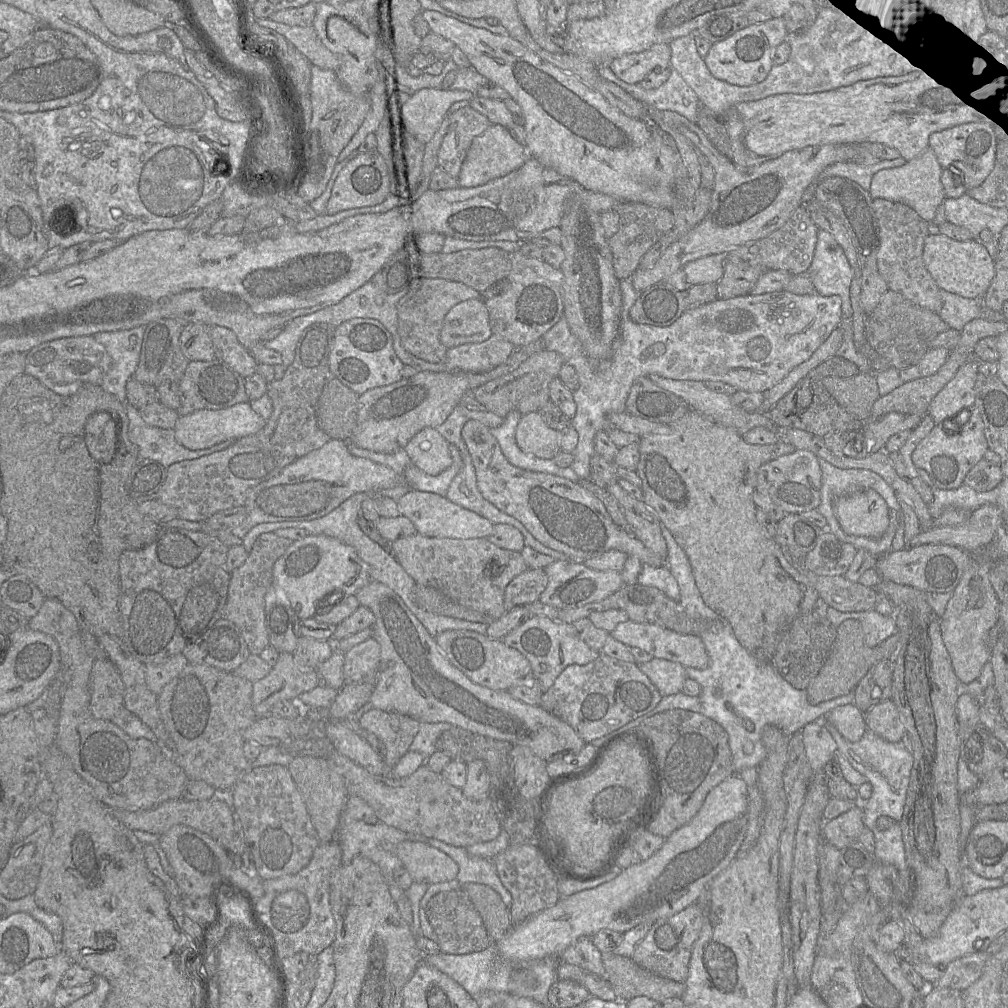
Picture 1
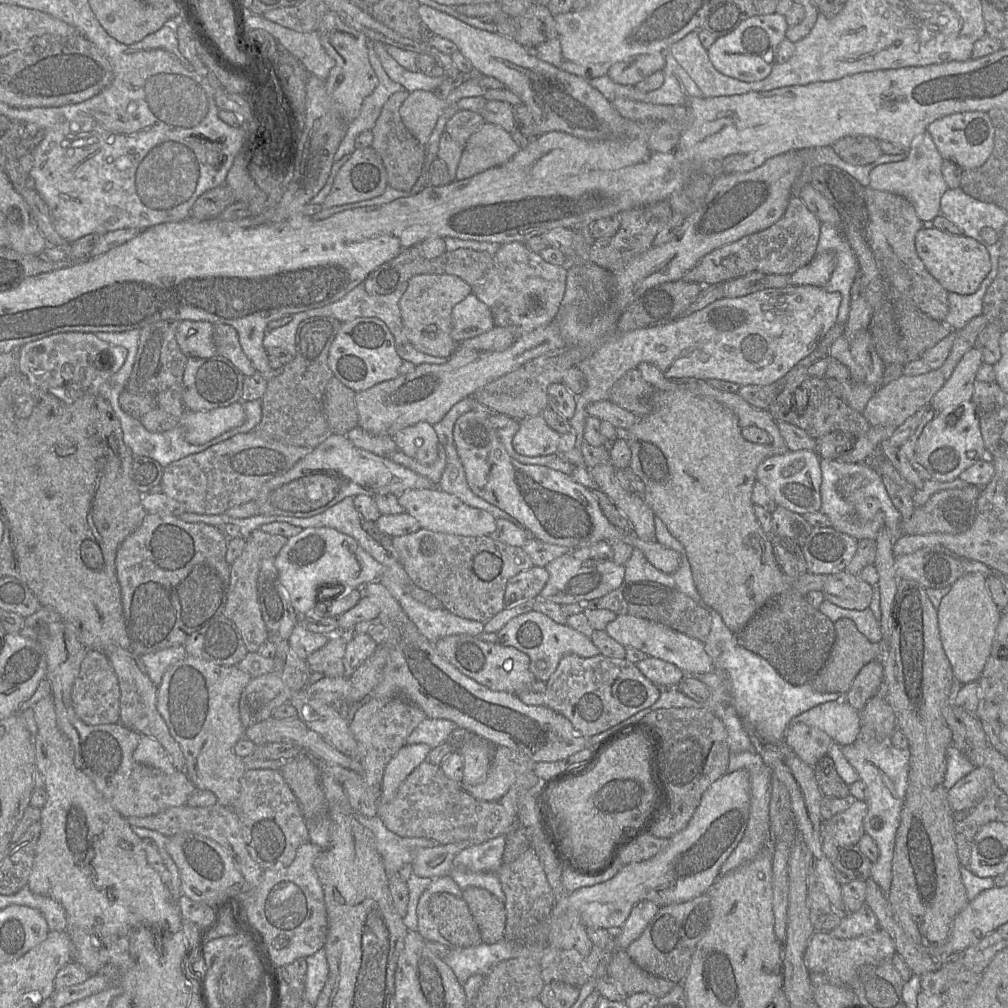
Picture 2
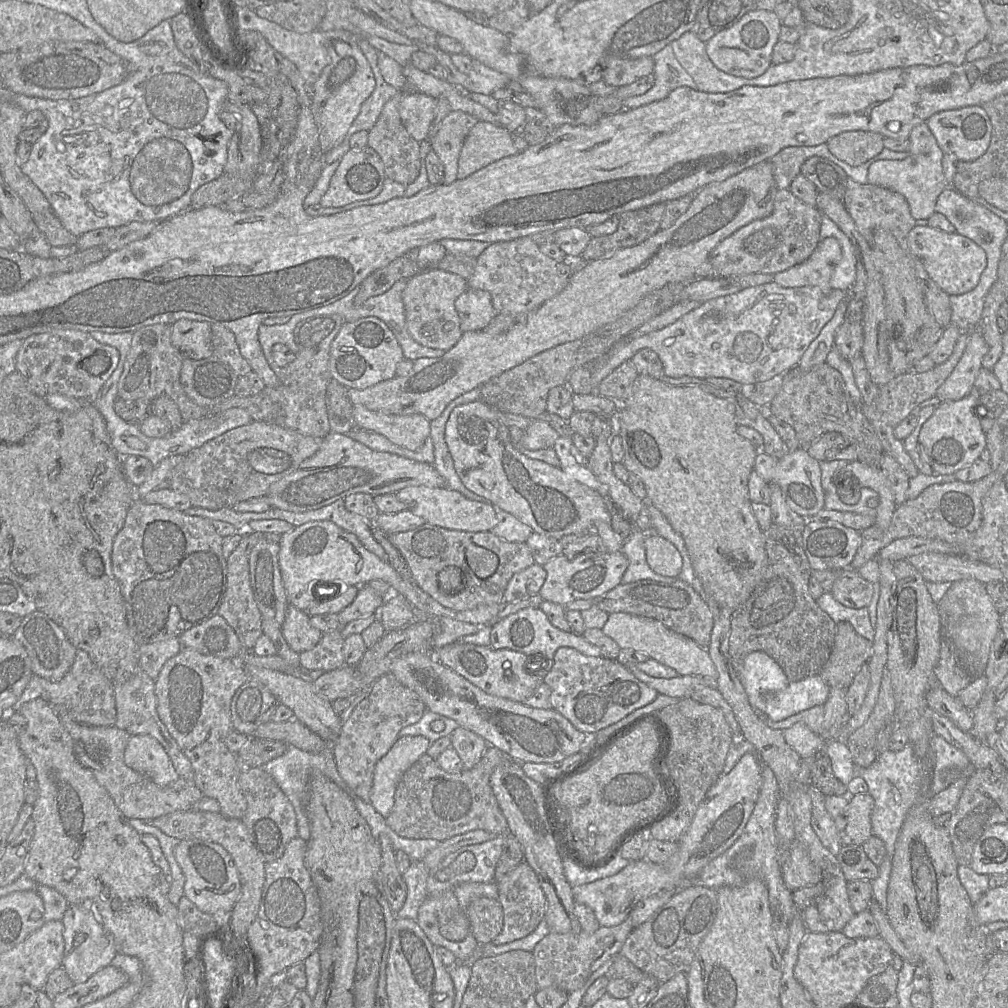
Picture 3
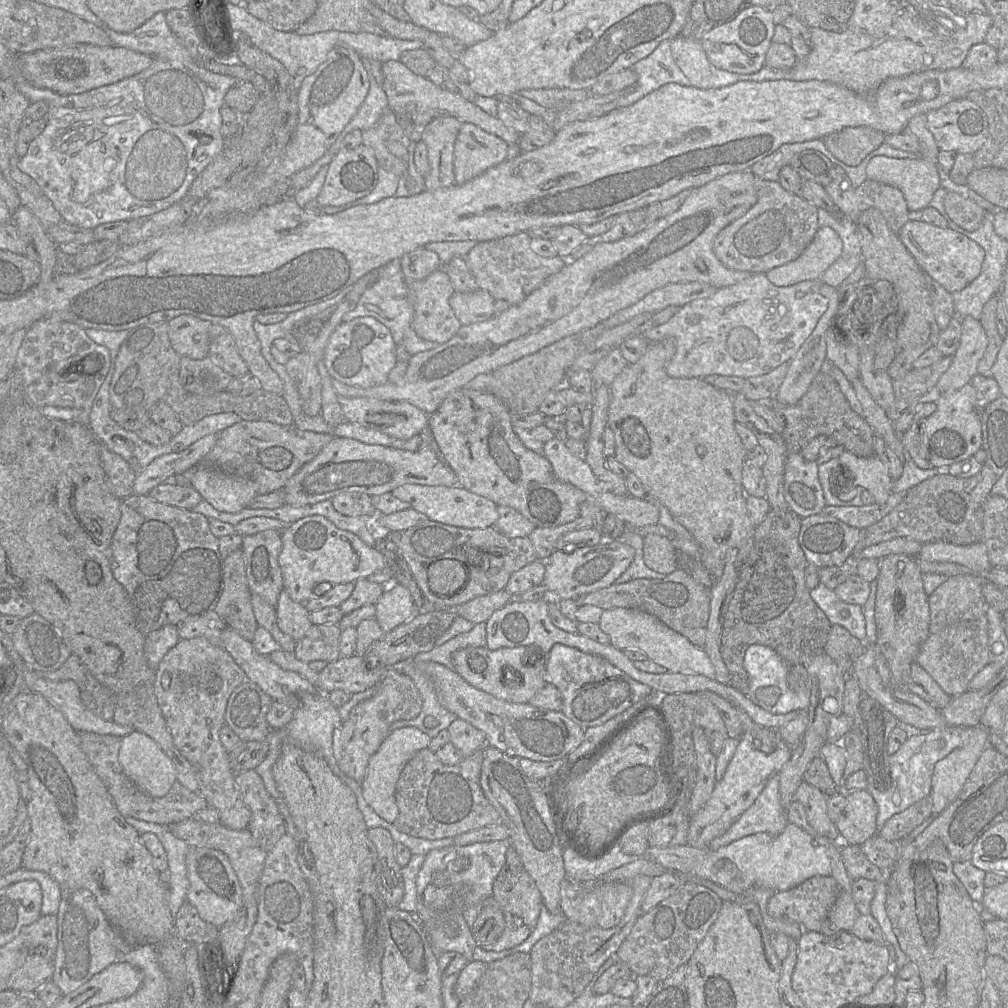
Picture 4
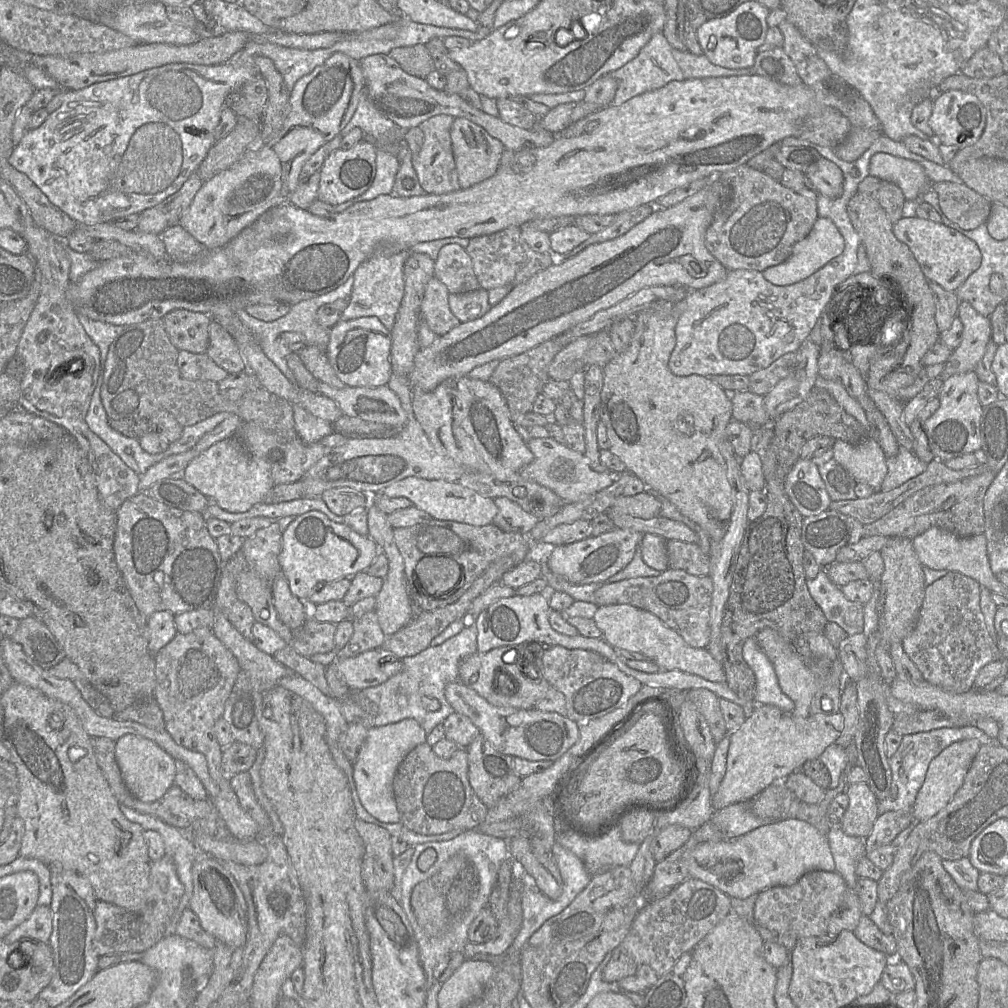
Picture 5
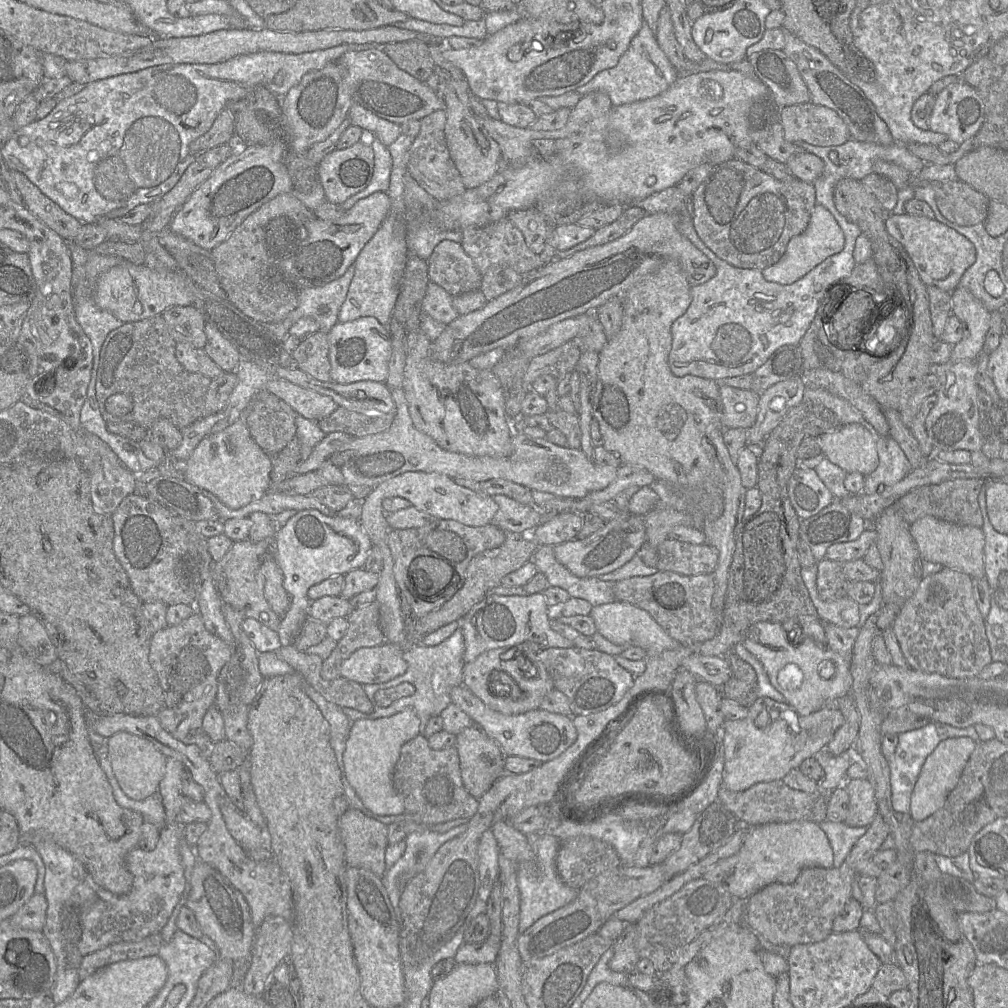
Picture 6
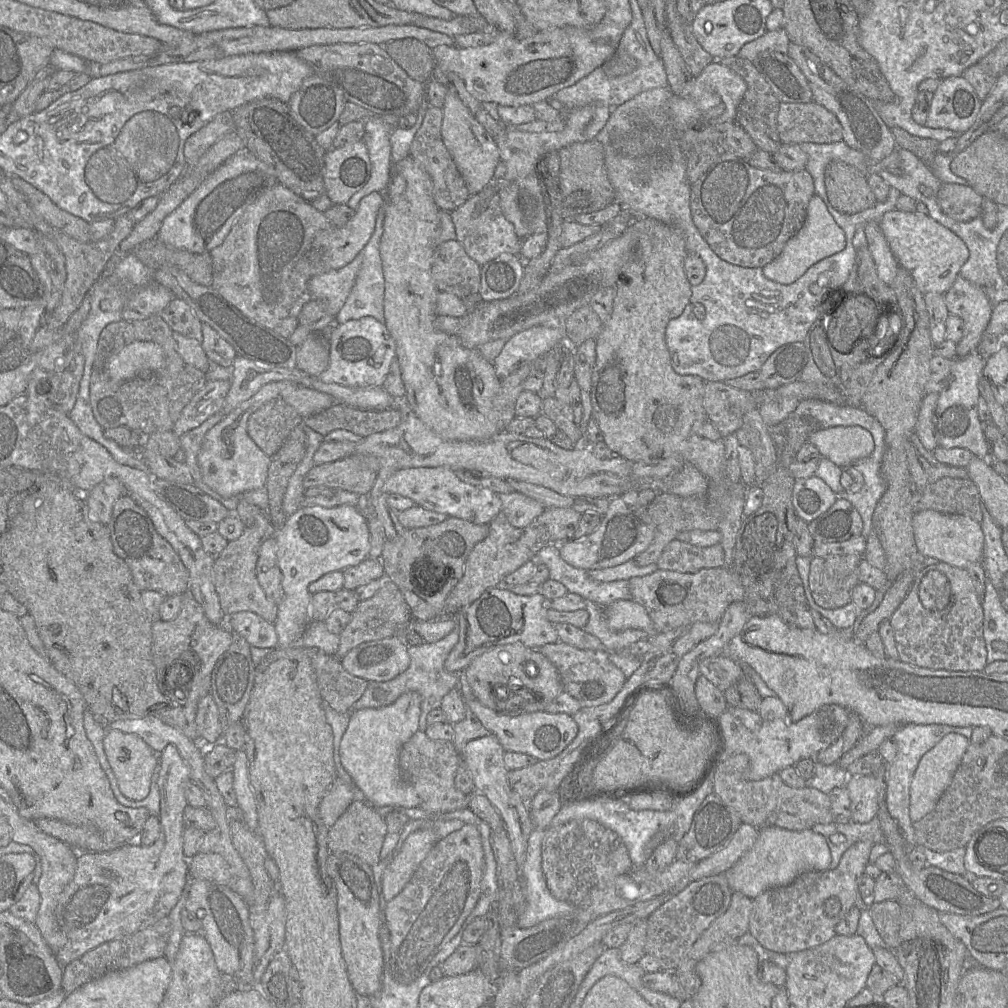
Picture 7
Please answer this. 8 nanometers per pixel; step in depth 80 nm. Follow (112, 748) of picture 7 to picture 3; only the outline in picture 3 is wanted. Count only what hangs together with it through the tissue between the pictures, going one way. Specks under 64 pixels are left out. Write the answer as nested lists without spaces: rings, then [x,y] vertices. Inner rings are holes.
[[[131,735],[124,762],[133,770],[149,776],[159,786],[166,786],[179,778],[163,746],[150,735]]]

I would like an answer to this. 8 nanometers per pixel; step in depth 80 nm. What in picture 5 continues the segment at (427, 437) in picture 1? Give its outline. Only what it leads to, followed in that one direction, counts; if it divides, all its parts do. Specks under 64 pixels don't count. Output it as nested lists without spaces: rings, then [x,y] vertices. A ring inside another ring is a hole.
[[[319,382],[317,392],[332,399],[342,414],[402,428],[407,415],[398,396],[386,385],[335,388]]]

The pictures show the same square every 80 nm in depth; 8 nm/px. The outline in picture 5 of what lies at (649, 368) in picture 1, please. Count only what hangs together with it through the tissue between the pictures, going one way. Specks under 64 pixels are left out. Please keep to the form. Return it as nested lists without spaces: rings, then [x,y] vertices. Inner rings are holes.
[[[818,194],[818,216],[830,219],[845,240],[844,251],[808,278],[788,286],[778,286],[767,281],[762,272],[755,270],[729,270],[726,278],[701,289],[691,289],[679,303],[679,318],[675,326],[676,345],[669,359],[669,369],[677,376],[692,374],[702,376],[751,375],[767,368],[780,356],[796,352],[807,339],[823,310],[834,297],[837,285],[846,281],[857,265],[857,250],[861,238],[847,213],[845,196],[829,198]]]

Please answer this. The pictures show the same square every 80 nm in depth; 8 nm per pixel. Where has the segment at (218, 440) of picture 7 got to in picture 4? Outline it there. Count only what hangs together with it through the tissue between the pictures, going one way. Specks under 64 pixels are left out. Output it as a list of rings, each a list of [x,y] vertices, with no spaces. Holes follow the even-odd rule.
[[[212,467],[191,468],[189,485],[215,509],[238,513],[257,496],[256,484],[245,477],[229,474]]]

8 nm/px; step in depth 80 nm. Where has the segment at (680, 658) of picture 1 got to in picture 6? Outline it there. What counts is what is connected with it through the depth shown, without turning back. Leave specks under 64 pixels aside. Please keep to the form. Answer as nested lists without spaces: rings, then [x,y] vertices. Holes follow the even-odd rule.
[[[614,601],[595,606],[590,615],[597,631],[617,645],[638,646],[646,651],[674,650],[681,645],[669,636],[647,611],[628,602]],[[696,651],[686,656],[680,664],[695,675],[717,688],[722,688],[731,676],[731,669],[725,656],[703,656]]]

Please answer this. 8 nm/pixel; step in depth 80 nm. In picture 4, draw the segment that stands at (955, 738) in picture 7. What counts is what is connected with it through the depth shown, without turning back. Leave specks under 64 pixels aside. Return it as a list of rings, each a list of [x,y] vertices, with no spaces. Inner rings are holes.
[[[977,725],[971,727],[968,743],[953,750],[936,763],[929,797],[933,816],[940,814],[957,797],[982,752],[988,747],[989,731]]]

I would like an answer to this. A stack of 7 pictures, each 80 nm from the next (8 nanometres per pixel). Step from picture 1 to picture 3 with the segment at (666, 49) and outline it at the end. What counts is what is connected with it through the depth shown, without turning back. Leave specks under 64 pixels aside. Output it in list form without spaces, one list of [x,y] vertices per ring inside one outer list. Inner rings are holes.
[[[644,56],[634,60],[619,62],[611,66],[603,75],[602,81],[614,88],[627,86],[653,73],[654,60],[652,56]]]

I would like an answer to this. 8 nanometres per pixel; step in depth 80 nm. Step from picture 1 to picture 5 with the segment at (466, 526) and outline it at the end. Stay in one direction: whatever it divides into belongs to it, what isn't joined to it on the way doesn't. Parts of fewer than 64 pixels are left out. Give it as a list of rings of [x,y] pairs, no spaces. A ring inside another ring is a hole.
[[[410,476],[391,484],[381,493],[391,498],[407,498],[415,507],[427,512],[433,519],[455,521],[472,526],[491,524],[498,513],[494,499],[482,496],[457,482],[428,480]]]

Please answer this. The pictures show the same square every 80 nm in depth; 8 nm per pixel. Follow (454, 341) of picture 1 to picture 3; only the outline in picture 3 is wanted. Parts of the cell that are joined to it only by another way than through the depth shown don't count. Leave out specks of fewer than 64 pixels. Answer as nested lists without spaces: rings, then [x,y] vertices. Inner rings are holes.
[[[468,288],[455,301],[461,331],[484,330],[496,316],[488,291]]]

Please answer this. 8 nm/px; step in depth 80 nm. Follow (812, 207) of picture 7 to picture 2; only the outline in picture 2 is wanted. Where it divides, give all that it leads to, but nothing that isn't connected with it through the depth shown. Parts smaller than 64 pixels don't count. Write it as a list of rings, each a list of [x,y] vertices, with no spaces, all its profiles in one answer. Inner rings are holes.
[[[827,251],[816,255],[807,265],[790,275],[791,286],[812,285],[824,287],[836,266],[836,256]]]

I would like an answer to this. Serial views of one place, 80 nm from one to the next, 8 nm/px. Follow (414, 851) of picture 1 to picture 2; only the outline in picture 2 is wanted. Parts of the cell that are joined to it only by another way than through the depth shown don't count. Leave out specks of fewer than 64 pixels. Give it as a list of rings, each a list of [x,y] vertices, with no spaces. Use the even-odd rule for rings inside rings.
[[[469,842],[440,844],[432,848],[418,848],[415,851],[412,873],[420,877],[438,878],[449,875],[455,856],[463,849],[472,846]]]

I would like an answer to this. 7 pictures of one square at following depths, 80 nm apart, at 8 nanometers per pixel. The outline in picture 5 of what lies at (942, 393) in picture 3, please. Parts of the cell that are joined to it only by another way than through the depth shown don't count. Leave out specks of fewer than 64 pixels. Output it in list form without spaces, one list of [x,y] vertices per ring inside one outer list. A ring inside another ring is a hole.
[[[960,301],[957,315],[963,324],[963,338],[945,363],[940,378],[974,371],[991,340],[990,317],[977,312],[967,301]]]

